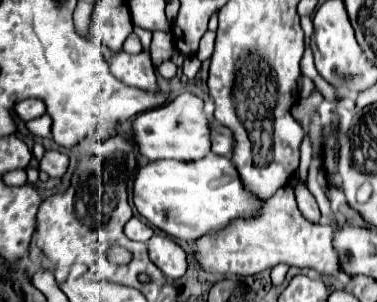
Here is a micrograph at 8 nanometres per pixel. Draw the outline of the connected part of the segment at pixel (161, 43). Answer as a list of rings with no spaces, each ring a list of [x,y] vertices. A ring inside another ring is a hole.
[[[153,32],[153,42],[151,42],[151,58],[153,58],[153,66],[159,66],[161,62],[169,60],[175,52],[175,44],[173,38],[167,32]]]

